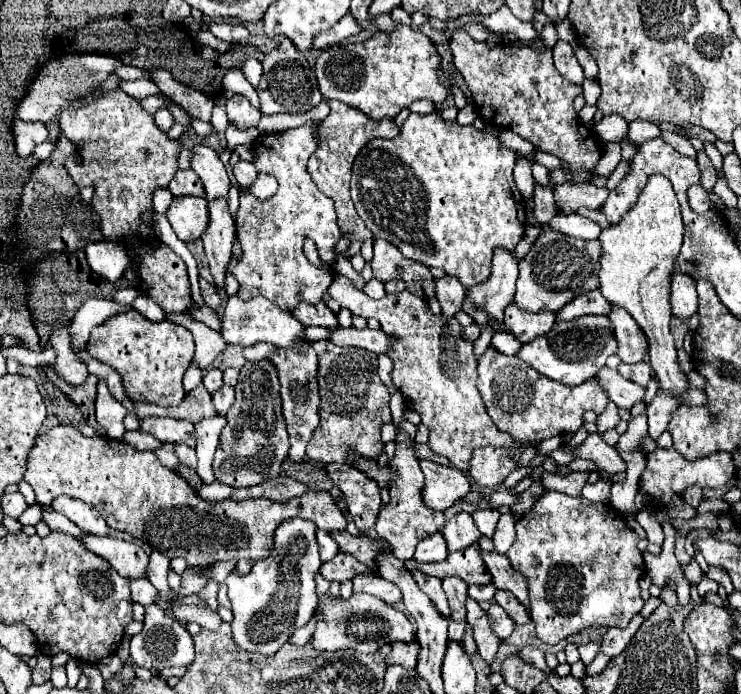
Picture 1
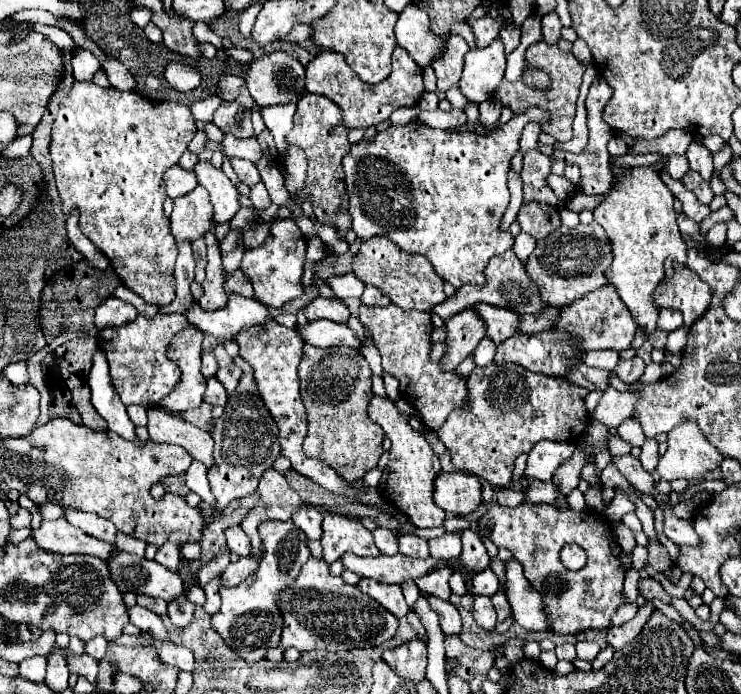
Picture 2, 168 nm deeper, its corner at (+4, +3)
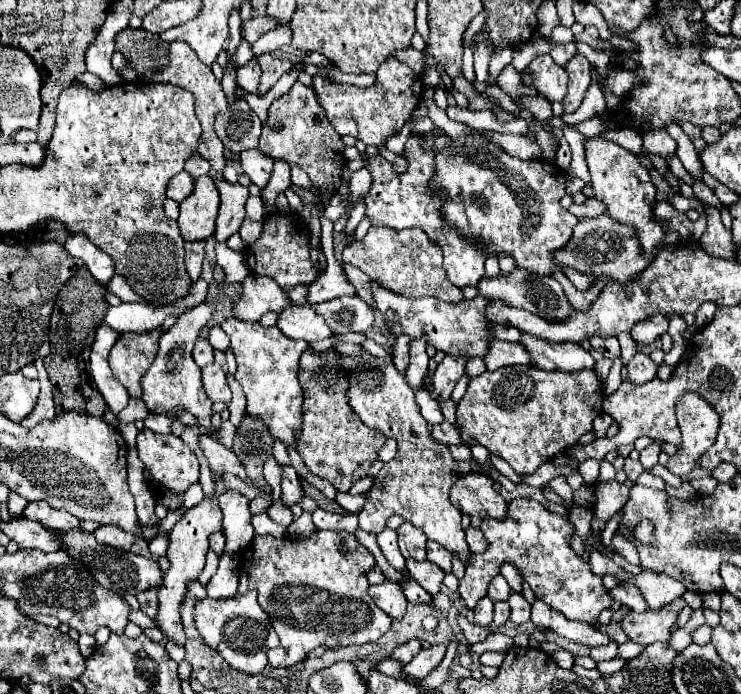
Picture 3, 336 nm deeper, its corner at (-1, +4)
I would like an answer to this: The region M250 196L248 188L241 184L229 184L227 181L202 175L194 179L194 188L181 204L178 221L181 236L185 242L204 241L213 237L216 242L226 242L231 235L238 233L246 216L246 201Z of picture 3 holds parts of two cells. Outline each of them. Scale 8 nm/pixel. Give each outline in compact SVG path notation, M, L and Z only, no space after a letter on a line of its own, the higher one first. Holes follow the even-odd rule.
M213 177L194 179L194 188L181 204L178 221L185 242L204 241L214 234L220 195Z
M216 179L220 204L216 226L212 237L218 243L226 242L231 235L238 233L246 216L246 201L250 196L248 188L241 184L229 184Z

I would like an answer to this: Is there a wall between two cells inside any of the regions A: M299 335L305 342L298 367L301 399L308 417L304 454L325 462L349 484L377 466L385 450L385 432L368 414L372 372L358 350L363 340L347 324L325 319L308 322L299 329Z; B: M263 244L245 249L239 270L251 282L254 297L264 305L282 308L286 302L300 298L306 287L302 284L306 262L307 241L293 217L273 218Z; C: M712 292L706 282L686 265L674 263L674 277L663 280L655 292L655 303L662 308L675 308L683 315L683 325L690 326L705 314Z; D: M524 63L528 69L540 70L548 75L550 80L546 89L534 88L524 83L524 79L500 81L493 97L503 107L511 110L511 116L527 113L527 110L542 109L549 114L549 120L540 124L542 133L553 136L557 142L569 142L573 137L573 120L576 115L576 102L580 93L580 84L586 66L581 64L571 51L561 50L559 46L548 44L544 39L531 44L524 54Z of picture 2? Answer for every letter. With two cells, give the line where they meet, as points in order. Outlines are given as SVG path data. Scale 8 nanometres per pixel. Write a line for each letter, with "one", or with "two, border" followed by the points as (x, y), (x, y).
A: two, border (305, 343), (320, 347), (349, 346), (357, 349)
B: one
C: one
D: one

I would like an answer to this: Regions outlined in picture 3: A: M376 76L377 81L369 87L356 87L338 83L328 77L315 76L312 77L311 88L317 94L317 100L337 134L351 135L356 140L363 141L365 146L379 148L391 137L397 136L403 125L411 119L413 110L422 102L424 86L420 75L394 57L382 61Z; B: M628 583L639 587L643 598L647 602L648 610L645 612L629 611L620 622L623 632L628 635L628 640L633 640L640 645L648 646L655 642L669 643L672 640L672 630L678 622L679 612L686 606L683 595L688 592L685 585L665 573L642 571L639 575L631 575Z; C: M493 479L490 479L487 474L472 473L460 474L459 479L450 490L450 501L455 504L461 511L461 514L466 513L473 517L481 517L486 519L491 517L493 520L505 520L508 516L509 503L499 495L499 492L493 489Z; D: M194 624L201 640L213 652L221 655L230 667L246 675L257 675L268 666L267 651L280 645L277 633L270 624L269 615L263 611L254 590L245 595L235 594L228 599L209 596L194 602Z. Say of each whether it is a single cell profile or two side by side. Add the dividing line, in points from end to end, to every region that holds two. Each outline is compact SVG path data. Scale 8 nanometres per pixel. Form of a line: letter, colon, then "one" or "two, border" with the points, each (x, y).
A: one
B: two, border (682, 598), (677, 597), (656, 610), (648, 610)
C: one
D: one

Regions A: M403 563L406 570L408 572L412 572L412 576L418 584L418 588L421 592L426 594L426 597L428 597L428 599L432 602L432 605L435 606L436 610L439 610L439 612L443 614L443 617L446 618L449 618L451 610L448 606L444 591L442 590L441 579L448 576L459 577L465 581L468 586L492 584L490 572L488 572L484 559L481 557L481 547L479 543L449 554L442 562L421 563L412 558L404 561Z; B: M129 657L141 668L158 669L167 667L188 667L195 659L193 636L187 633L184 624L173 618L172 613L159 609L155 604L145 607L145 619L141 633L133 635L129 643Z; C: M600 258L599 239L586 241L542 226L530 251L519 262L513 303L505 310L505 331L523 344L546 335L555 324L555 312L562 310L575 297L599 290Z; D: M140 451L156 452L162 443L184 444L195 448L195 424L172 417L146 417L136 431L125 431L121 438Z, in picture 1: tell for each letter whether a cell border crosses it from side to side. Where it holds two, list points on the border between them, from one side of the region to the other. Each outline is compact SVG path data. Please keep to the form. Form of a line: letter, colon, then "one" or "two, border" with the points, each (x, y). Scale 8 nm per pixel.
A: two, border (412, 572), (419, 570), (436, 576), (440, 580)
B: one
C: two, border (513, 303), (533, 312), (543, 310), (554, 312)
D: two, border (138, 428), (150, 433), (162, 442)

